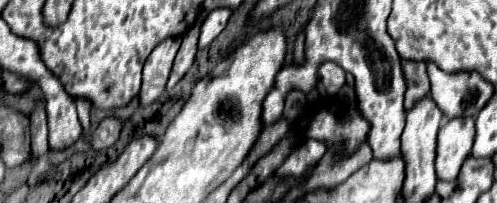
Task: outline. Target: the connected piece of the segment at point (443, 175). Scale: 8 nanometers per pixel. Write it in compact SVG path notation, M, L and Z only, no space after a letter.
M453 118L439 128L437 134L437 158L435 172L437 180L455 180L461 164L471 152L475 138L475 120L473 118Z

